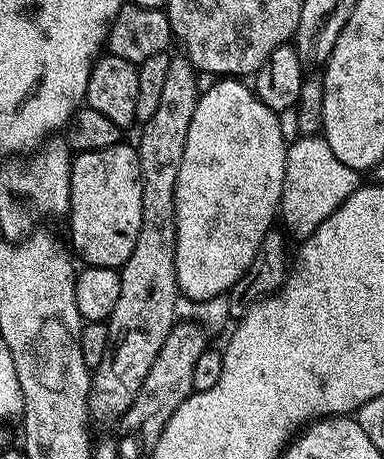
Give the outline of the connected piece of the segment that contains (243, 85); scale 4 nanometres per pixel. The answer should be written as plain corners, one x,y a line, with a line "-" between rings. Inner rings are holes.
221,77
210,83
213,84
206,91
204,88
198,94
175,185
177,290
182,296
196,300
228,293
235,281
247,273
247,265
255,261
263,237
274,226
273,218
276,220
279,215
289,152
283,129
279,129
278,112
263,105
248,82
237,77

